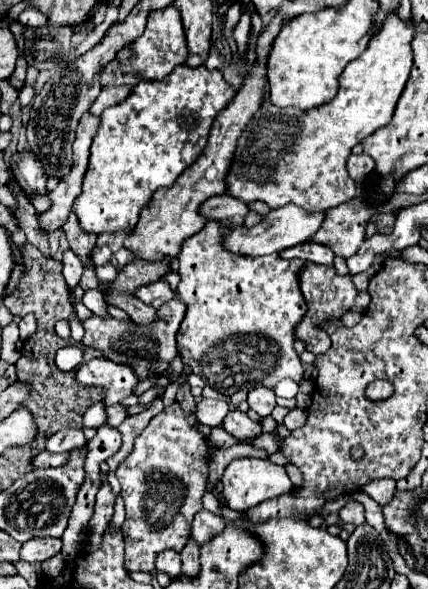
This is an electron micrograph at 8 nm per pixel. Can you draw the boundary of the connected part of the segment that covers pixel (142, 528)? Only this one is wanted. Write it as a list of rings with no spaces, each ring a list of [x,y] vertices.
[[[175,401],[155,415],[149,425],[137,435],[133,451],[121,461],[117,479],[121,483],[121,497],[125,501],[127,519],[123,523],[125,537],[125,569],[153,571],[157,553],[165,549],[181,551],[191,533],[191,521],[203,509],[201,497],[207,485],[209,443],[199,433],[195,415],[185,413]]]

